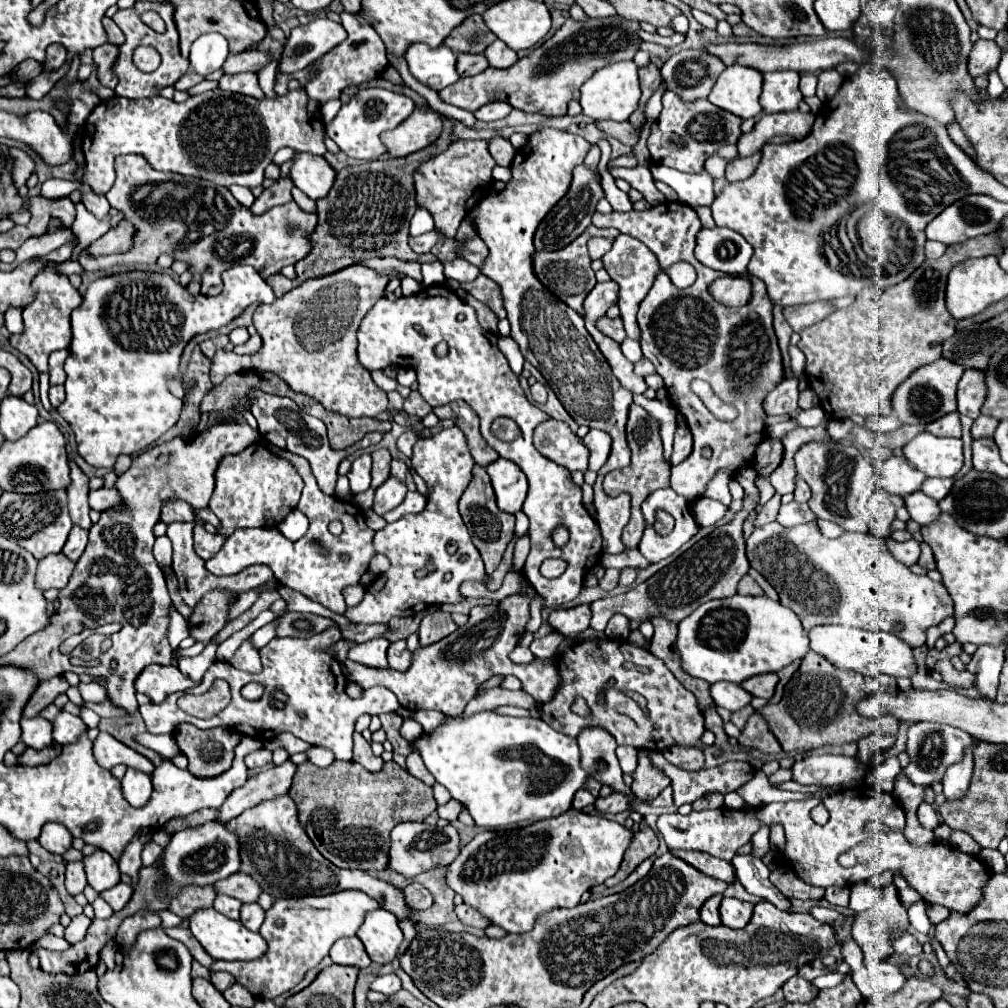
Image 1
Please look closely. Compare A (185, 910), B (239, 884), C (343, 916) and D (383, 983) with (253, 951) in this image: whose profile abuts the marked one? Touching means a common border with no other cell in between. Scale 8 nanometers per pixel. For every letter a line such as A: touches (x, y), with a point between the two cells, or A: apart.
A: touches (199, 908)
B: apart
C: touches (247, 960)
D: apart

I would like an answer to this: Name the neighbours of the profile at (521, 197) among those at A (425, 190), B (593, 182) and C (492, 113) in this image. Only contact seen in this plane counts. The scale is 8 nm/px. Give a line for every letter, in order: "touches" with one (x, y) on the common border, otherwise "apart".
A: touches (476, 202)
B: touches (565, 193)
C: apart

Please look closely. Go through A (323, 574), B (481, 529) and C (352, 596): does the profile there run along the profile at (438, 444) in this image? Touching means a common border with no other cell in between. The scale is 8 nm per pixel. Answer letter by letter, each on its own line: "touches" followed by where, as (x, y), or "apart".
A: touches (373, 542)
B: touches (467, 526)
C: touches (359, 601)

